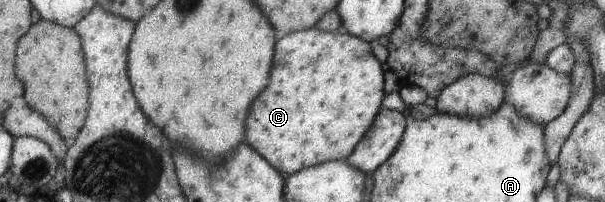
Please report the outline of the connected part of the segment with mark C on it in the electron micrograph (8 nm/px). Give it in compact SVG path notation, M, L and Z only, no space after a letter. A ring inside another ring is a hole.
M304 29L284 35L274 45L268 85L250 103L244 125L246 143L282 175L330 161L334 157L336 160L344 160L380 111L380 102L386 95L382 86L384 69L384 65L372 54L368 42L343 30L323 32L318 29Z

